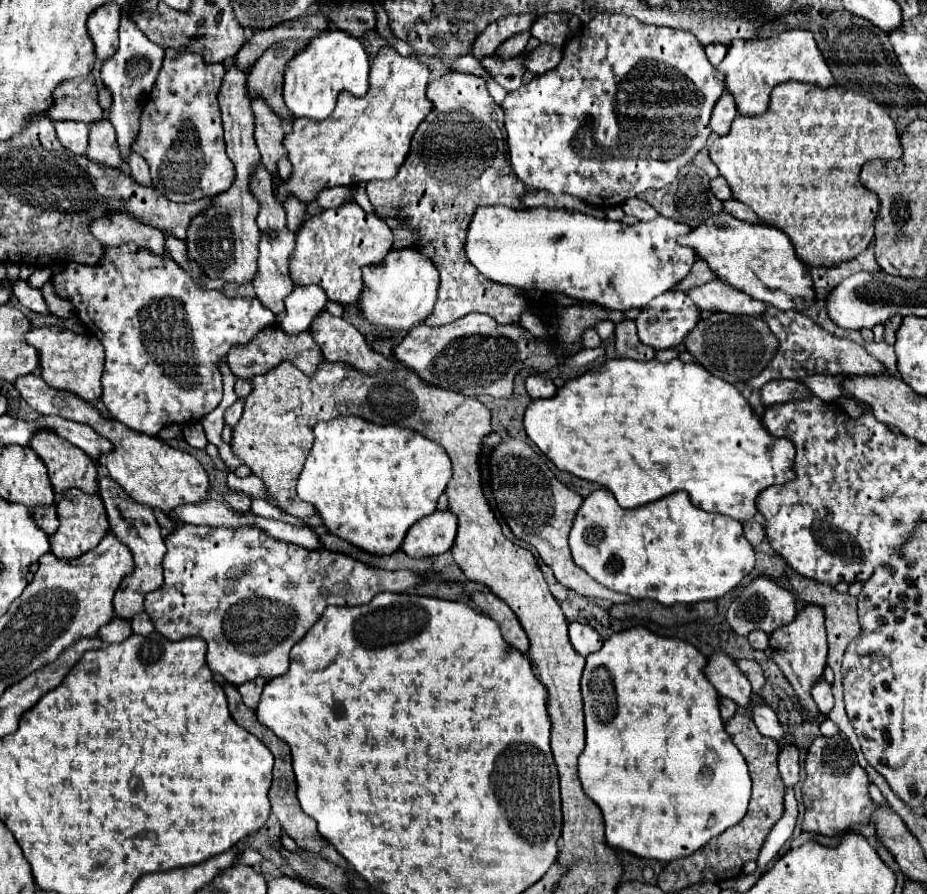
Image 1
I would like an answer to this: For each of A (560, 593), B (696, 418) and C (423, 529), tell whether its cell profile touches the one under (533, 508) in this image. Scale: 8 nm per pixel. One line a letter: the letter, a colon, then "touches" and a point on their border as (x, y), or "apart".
A: touches (556, 578)
B: touches (535, 448)
C: apart

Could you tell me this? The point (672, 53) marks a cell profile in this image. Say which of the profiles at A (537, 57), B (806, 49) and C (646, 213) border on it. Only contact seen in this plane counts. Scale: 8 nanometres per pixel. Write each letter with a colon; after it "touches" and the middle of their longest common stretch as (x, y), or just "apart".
A: touches (556, 66)
B: touches (724, 75)
C: touches (628, 198)

